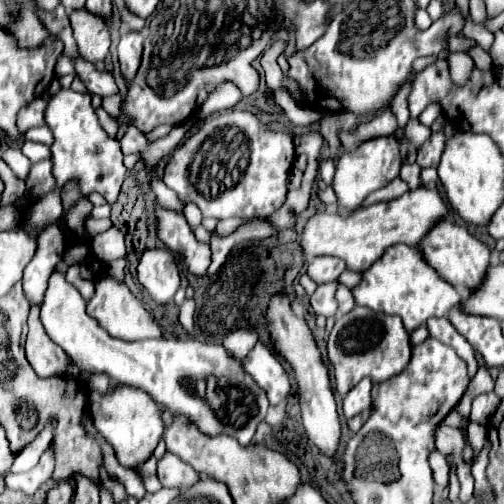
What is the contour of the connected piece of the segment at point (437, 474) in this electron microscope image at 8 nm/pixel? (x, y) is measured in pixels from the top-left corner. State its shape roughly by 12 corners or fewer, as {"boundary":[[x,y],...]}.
{"boundary":[[431,450],[429,466],[435,484],[449,484],[449,466],[439,450]]}

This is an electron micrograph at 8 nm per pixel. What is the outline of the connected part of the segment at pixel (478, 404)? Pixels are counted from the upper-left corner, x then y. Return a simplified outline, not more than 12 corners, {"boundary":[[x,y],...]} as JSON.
{"boundary":[[481,394],[473,400],[471,420],[487,422],[497,410],[497,394]]}

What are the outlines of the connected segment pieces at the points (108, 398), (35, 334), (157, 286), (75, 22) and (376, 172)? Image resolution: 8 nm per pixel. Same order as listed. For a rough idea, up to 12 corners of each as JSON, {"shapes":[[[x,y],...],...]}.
{"shapes":[[[91,392],[97,432],[121,466],[153,454],[163,422],[147,392]],[[31,306],[27,360],[43,376],[69,368],[69,356],[47,336]],[[147,248],[137,276],[157,304],[171,302],[181,280],[175,254]],[[69,16],[79,54],[99,62],[109,54],[109,26],[101,16]],[[381,136],[341,152],[331,188],[355,212],[401,168],[399,140]]]}

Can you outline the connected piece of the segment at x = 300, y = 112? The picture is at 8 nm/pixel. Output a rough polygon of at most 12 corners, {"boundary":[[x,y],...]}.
{"boundary":[[285,90],[277,104],[295,126],[319,124],[323,114],[297,104]]}

